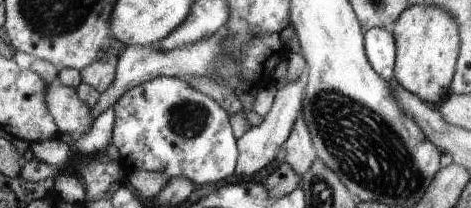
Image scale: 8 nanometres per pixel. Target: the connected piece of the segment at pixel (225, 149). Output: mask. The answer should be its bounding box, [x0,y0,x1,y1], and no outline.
[113,77,239,185]

